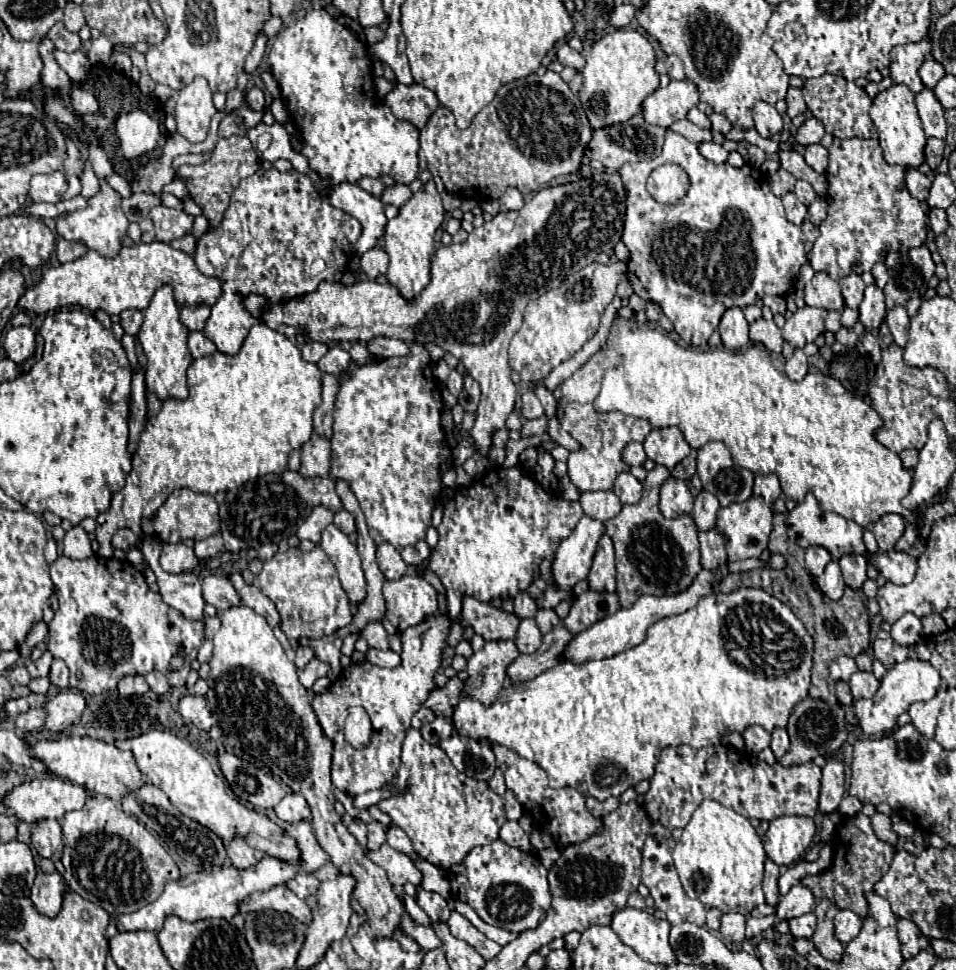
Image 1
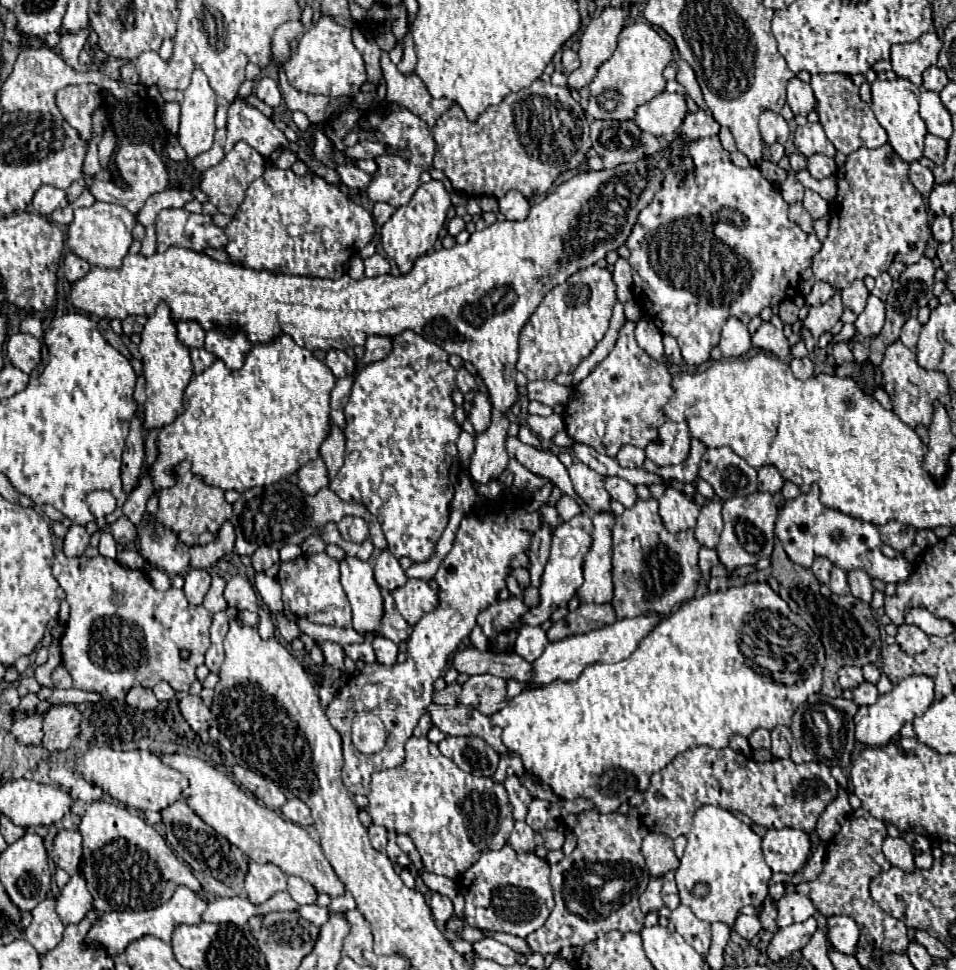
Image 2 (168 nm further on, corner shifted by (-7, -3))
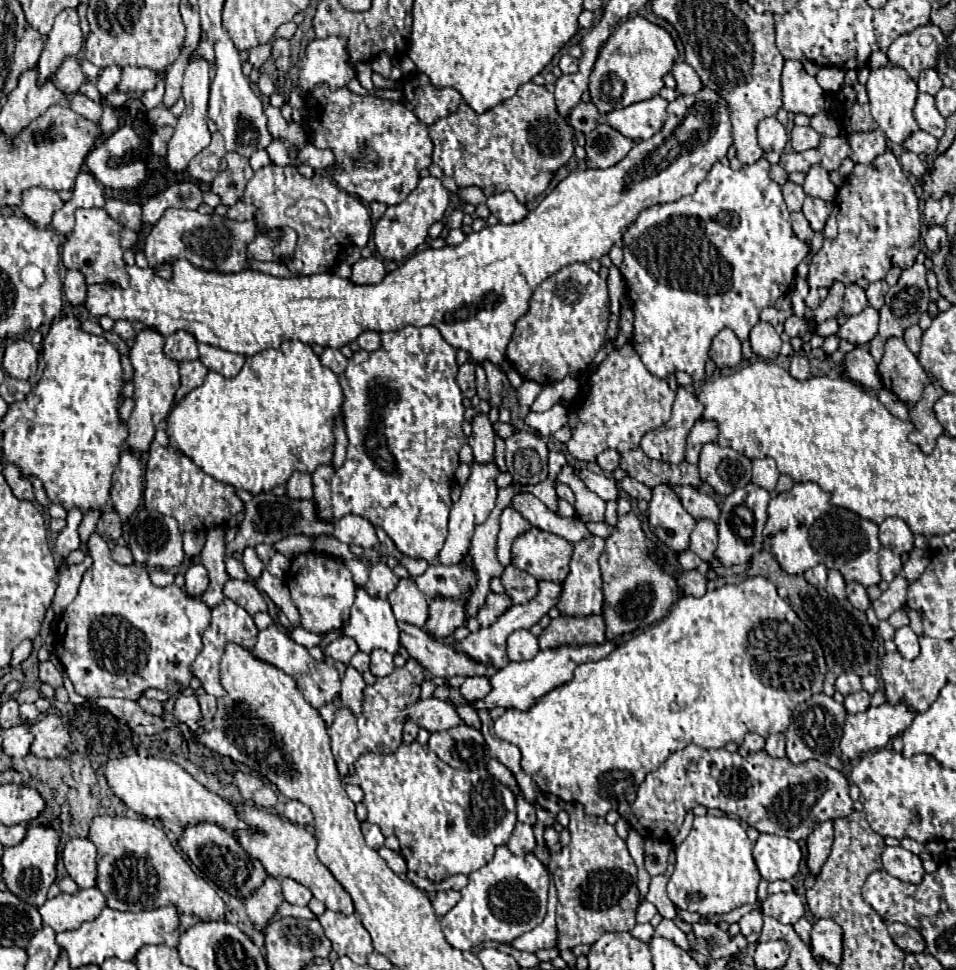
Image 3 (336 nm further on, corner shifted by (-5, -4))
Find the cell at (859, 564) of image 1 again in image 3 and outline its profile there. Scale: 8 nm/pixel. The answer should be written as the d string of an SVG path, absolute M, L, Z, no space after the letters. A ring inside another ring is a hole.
M850 581L846 585L846 593L848 593L848 599L850 599L850 603L854 607L860 607L862 611L868 609L870 599L868 599L868 593L866 593L866 587L864 585L860 585L858 581Z

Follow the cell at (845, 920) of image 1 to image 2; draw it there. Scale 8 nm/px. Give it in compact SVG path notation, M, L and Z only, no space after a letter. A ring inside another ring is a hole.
M830 916L828 918L828 942L834 950L842 954L854 954L860 928L850 916Z

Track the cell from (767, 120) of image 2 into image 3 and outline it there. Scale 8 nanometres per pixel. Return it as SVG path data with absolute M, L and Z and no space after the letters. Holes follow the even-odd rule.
M776 117L762 119L758 123L758 143L760 143L760 147L764 151L782 153L786 141L788 141L788 133L786 133L784 125Z

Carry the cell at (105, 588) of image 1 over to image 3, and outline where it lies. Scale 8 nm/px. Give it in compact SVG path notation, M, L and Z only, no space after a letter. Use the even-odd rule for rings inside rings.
M96 533L90 537L88 549L90 549L90 555L94 559L94 565L84 573L76 599L68 605L68 609L60 617L60 623L58 623L58 629L56 629L56 639L54 639L54 653L60 659L60 663L64 663L64 669L68 673L76 693L82 695L82 697L124 697L124 699L136 701L146 689L156 687L156 689L162 689L162 691L166 691L170 695L180 695L184 689L188 689L190 679L192 679L190 665L194 663L196 655L202 651L202 641L200 639L202 639L204 629L210 623L210 609L206 607L206 603L200 597L190 597L184 589L180 589L174 583L166 585L166 587L154 587L150 583L150 579L148 579L148 571L144 567L140 567L140 565L120 565L120 563L116 563L110 557L110 549L108 549L106 541L100 539L100 535L96 535Z

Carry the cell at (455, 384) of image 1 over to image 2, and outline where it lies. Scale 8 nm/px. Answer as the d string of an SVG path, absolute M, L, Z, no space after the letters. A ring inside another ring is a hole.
M464 366L456 372L456 384L458 384L458 390L460 390L462 394L466 394L466 392L470 392L470 390L476 388L474 376L472 376Z

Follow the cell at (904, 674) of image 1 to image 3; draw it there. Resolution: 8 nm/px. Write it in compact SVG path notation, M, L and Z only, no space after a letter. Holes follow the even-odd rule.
M886 701L878 707L868 707L862 713L848 715L846 723L844 723L844 735L840 739L840 749L842 749L844 763L848 763L850 759L856 759L858 755L862 755L866 751L874 751L874 749L884 747L892 737L904 733L912 725L914 717L916 717L916 711L906 701L900 701L896 705Z

